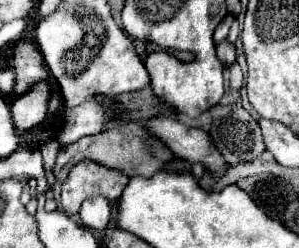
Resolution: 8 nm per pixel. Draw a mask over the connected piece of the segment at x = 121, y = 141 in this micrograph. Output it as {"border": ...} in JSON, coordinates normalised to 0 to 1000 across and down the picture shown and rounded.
{"border":[[[421,496],[421,504],[408,504],[408,520],[361,520],[361,528],[341,528],[328,544],[274,552],[234,585],[201,593],[174,698],[194,730],[214,730],[214,714],[227,714],[227,690],[254,665],[254,649],[308,641],[328,665],[348,665],[361,681],[388,681],[401,698],[421,698],[428,714],[448,714],[448,706],[508,714],[575,633],[582,633],[575,609],[562,609],[562,593],[542,569],[528,569],[515,544],[502,544],[475,504]]]}

